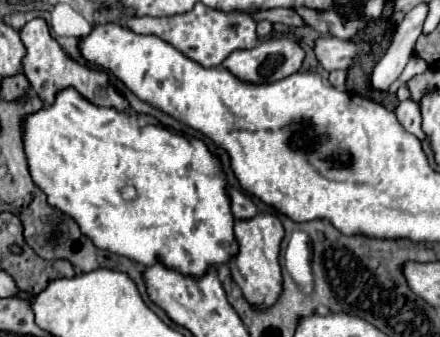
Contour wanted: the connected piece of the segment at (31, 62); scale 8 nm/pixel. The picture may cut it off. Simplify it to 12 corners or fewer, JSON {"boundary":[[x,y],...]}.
{"boundary":[[43,18],[21,28],[23,72],[45,104],[75,88],[129,112],[103,70],[67,56]]}

